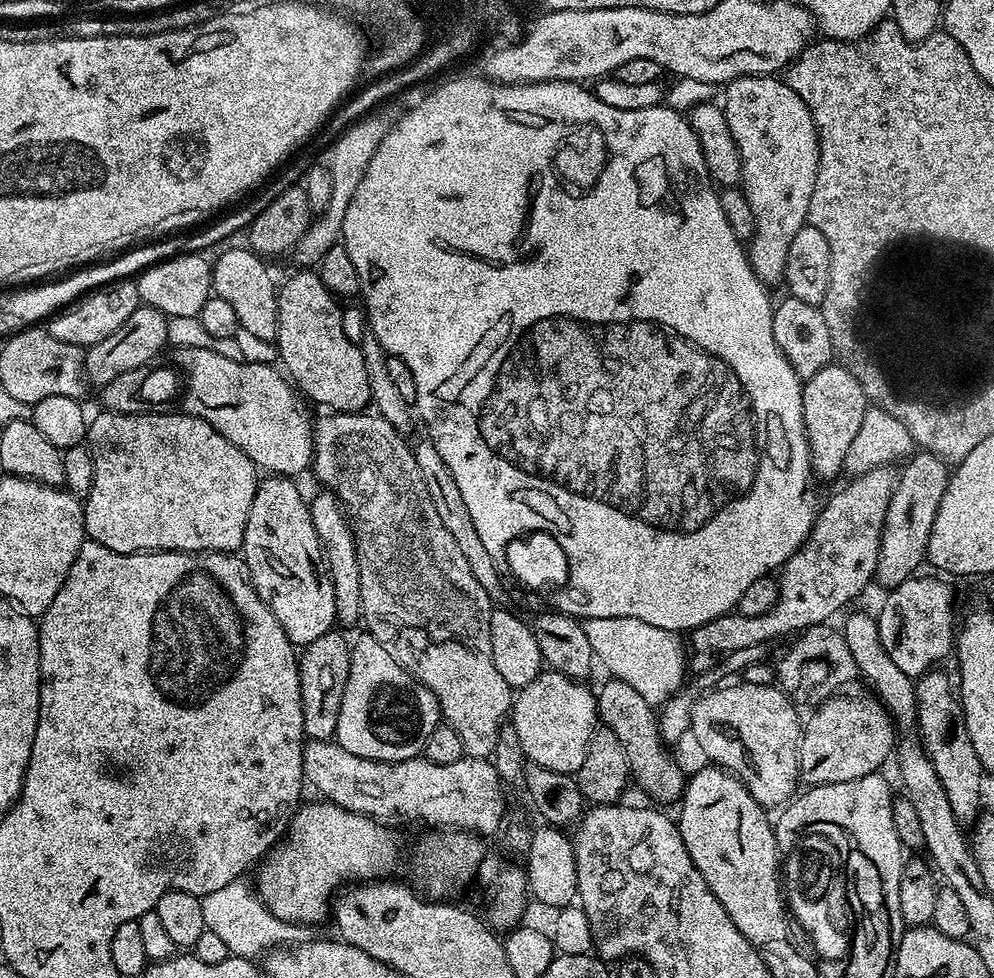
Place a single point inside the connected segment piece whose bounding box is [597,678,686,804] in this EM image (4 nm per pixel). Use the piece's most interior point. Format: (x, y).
(620, 707)

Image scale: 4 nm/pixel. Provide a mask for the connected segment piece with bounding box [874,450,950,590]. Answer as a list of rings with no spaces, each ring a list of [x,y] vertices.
[[[923,450],[917,451],[904,466],[904,469],[899,469],[896,488],[890,498],[889,509],[886,510],[874,575],[875,583],[880,583],[884,590],[896,588],[921,571],[920,563],[922,565],[925,563],[928,554],[934,514],[938,514],[938,506],[942,506],[942,494],[946,494],[950,475],[949,465],[943,456],[935,456],[933,452]]]

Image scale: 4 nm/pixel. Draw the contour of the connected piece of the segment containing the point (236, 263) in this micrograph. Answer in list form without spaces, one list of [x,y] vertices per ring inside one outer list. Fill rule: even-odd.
[[[248,246],[226,249],[218,256],[220,257],[212,264],[213,293],[226,298],[226,302],[234,306],[238,322],[245,333],[248,331],[256,340],[275,341],[278,334],[278,284],[277,281],[272,281],[272,276],[264,265],[267,263]]]

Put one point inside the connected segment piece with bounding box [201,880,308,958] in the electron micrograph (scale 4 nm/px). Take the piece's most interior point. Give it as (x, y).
(235, 912)

